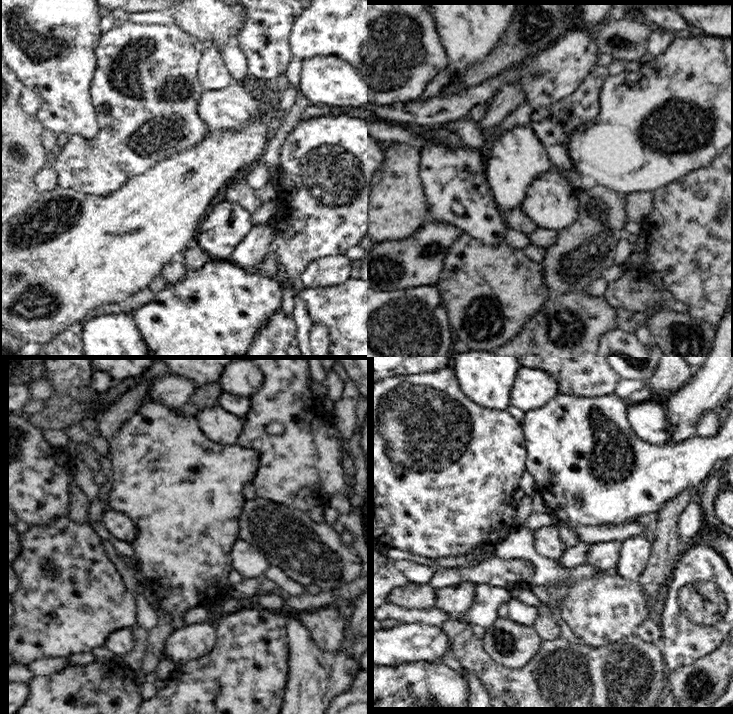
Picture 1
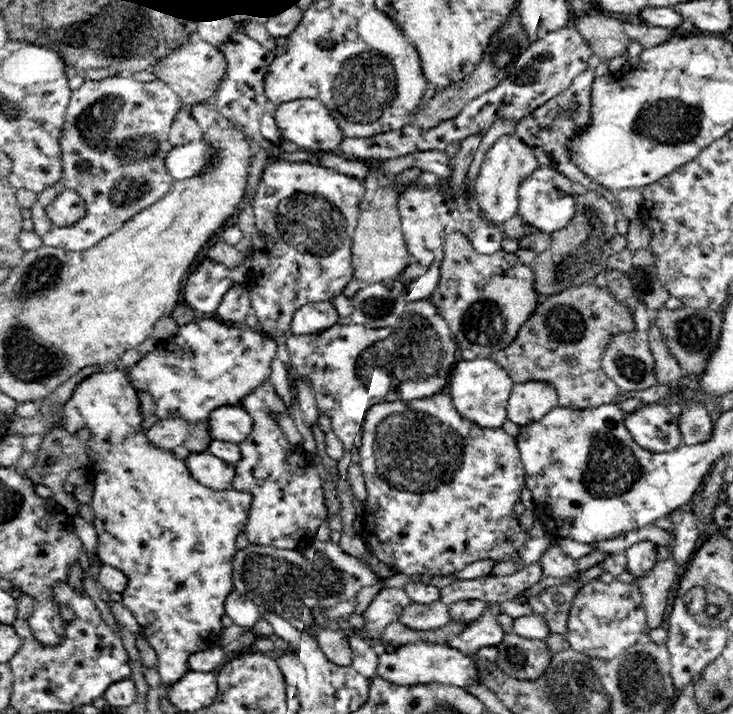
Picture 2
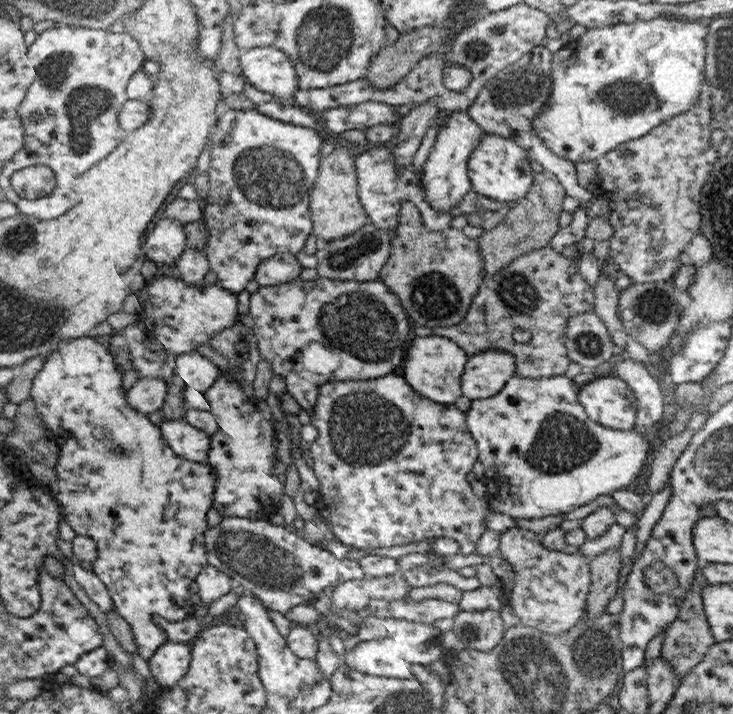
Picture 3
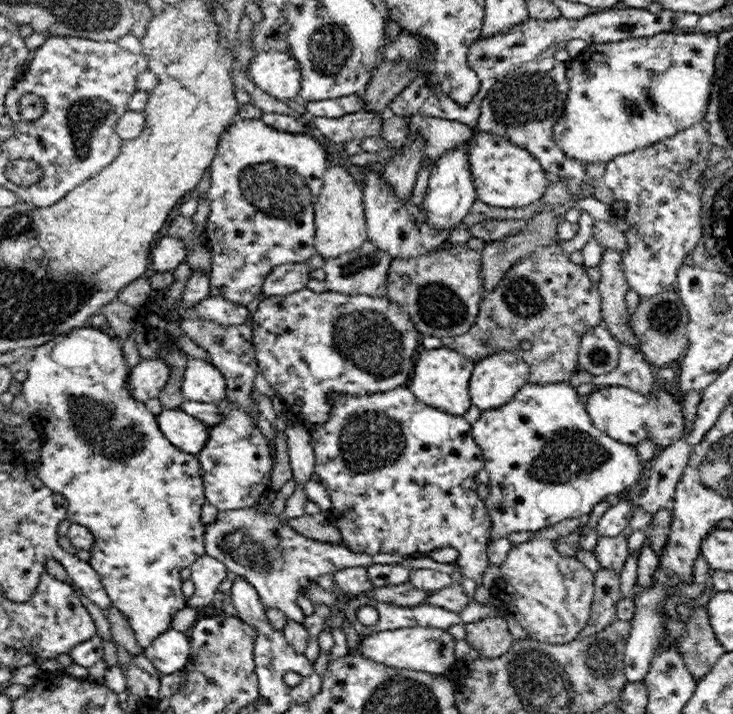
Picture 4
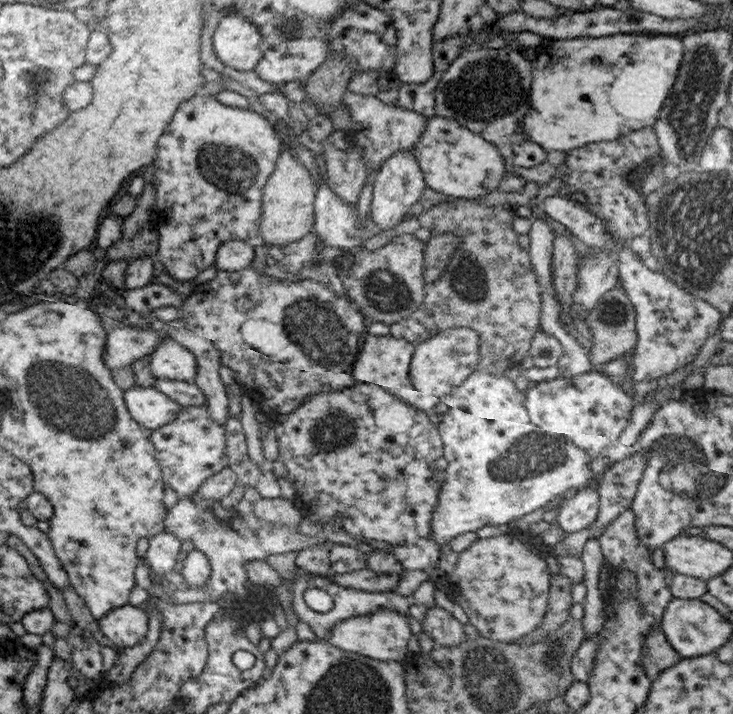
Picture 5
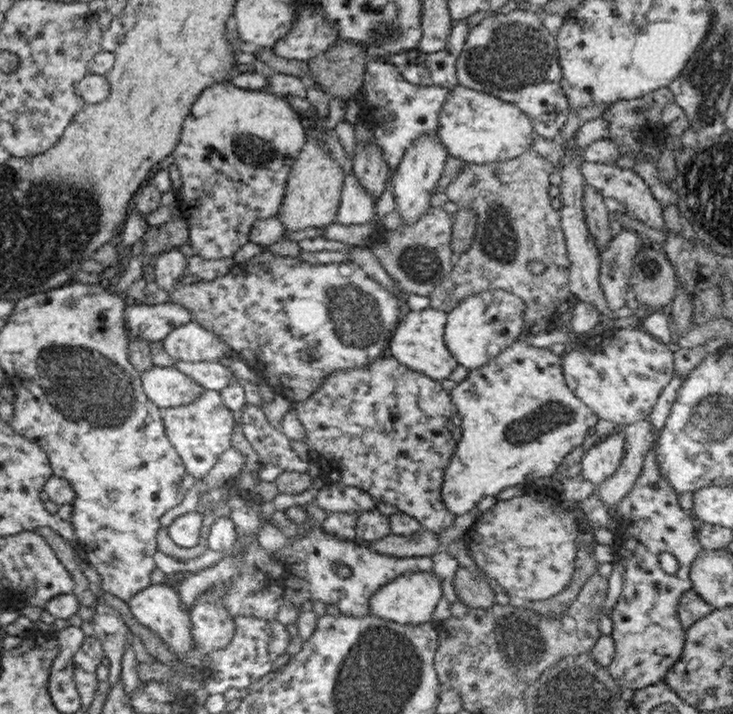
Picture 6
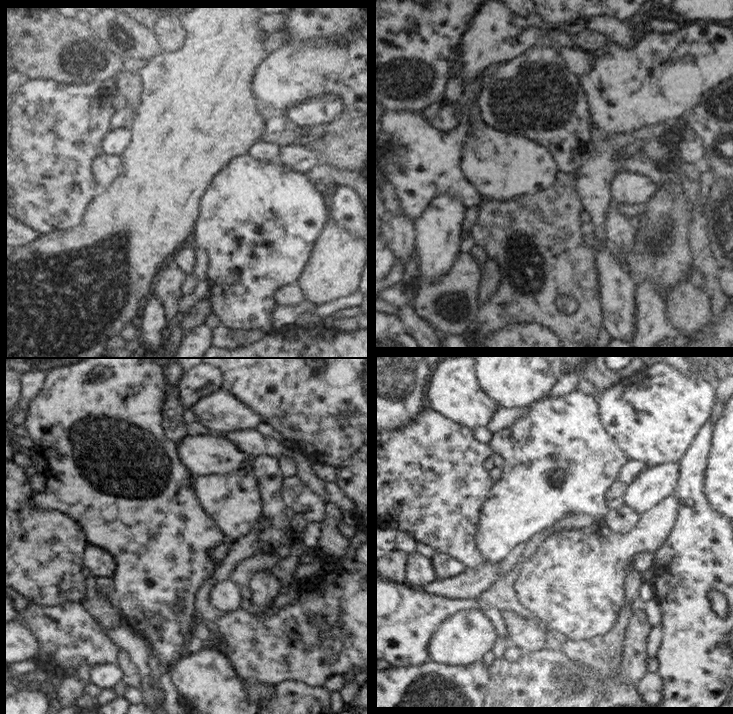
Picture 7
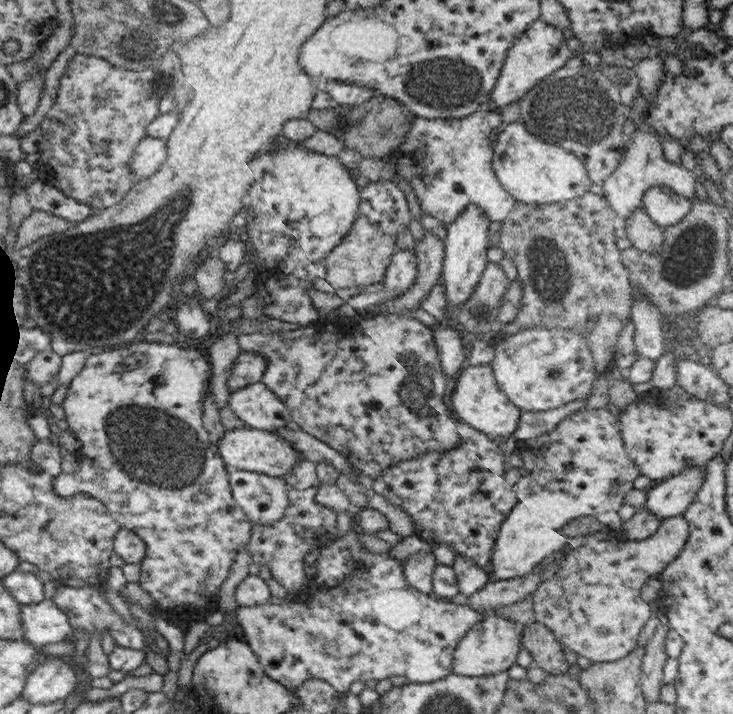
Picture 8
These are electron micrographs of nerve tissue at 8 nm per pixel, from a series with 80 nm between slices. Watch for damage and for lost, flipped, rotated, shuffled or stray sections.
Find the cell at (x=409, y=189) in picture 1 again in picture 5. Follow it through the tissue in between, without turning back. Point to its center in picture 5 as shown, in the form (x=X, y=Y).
(x=289, y=211)

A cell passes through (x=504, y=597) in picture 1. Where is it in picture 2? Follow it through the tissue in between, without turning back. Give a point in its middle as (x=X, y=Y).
(x=487, y=631)

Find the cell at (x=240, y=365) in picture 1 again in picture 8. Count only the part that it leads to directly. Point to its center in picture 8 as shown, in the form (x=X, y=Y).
(x=260, y=409)

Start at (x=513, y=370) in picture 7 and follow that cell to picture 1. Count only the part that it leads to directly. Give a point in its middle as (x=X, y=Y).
(x=533, y=388)

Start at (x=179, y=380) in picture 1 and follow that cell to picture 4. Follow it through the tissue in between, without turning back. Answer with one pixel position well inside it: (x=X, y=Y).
(x=149, y=378)

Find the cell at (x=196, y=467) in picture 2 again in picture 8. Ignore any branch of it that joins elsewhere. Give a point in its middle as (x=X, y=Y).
(x=263, y=452)

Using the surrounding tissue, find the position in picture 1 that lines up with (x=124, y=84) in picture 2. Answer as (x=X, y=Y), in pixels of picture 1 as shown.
(x=153, y=28)

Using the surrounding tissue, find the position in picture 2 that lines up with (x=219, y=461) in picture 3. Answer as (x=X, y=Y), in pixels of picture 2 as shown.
(x=247, y=490)

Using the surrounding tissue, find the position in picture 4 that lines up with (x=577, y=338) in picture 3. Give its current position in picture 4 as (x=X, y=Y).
(x=583, y=348)

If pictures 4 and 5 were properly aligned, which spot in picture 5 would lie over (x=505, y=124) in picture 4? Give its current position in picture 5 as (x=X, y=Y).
(x=461, y=113)

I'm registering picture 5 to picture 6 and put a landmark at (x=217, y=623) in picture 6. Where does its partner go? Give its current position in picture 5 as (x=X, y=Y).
(x=190, y=645)

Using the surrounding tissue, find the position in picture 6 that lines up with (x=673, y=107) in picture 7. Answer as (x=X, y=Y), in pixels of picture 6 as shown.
(x=651, y=76)

